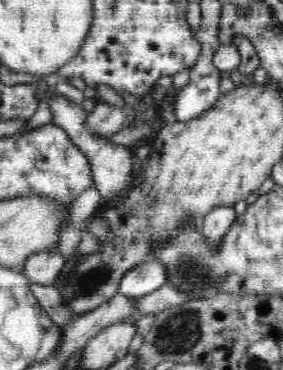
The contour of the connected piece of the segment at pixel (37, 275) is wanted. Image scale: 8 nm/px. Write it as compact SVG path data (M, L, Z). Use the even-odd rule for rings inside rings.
M58 251L41 252L26 260L23 274L32 284L55 286L66 266L67 260Z

